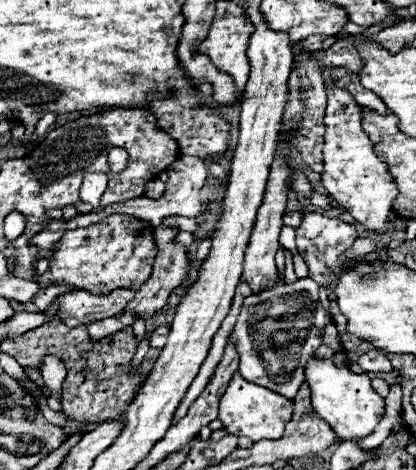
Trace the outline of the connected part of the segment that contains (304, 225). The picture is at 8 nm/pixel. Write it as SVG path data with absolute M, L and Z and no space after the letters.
M302 210L302 222L296 228L296 246L300 256L304 258L306 266L308 266L308 276L312 280L316 280L318 284L330 284L334 278L328 278L330 272L342 272L346 266L350 266L350 262L342 256L342 252L346 248L350 248L350 244L358 238L356 228L342 222L342 220L332 220L320 212L310 212L310 210Z

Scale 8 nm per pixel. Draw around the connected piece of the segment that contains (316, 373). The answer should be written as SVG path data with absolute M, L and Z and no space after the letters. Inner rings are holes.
M310 358L306 364L306 382L312 390L314 412L330 424L340 440L358 442L374 432L384 418L384 398L370 386L366 374L354 374L348 368L336 368L332 360Z

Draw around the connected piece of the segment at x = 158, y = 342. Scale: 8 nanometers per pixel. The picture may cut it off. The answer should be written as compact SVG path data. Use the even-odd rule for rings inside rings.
M168 324L158 326L158 328L156 328L156 330L150 334L150 344L152 344L152 346L156 346L156 348L162 348L162 346L166 344L168 330L170 330L170 326L168 326Z

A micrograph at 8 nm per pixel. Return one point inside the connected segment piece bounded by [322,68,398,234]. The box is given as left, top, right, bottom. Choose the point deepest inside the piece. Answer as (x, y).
(354, 176)

